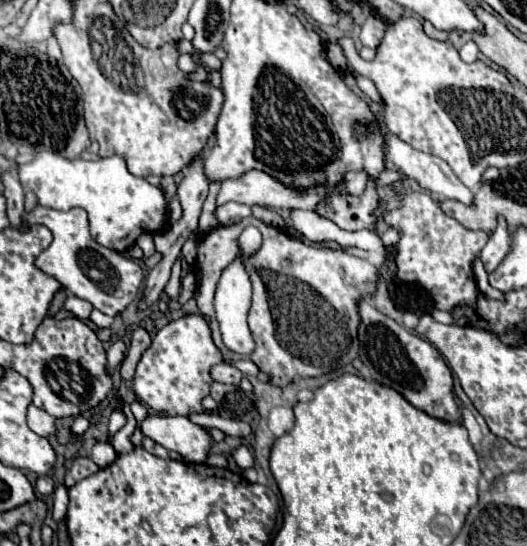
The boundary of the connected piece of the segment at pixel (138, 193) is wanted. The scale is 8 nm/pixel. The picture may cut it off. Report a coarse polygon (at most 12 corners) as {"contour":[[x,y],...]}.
{"contour":[[39,152],[19,180],[41,206],[87,210],[91,236],[125,252],[167,224],[157,186],[121,156]]}

